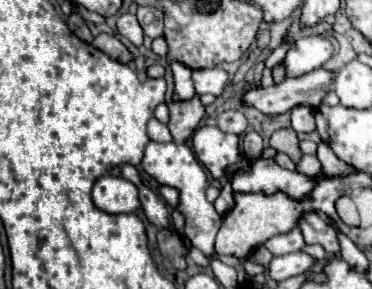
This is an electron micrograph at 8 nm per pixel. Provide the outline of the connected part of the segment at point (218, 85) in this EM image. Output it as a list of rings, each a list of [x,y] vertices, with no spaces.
[[[214,67],[214,69],[194,69],[192,81],[194,81],[194,87],[198,89],[198,95],[202,95],[202,93],[220,95],[224,91],[224,87],[228,85],[228,75],[226,75],[226,71],[218,69],[218,67]]]

